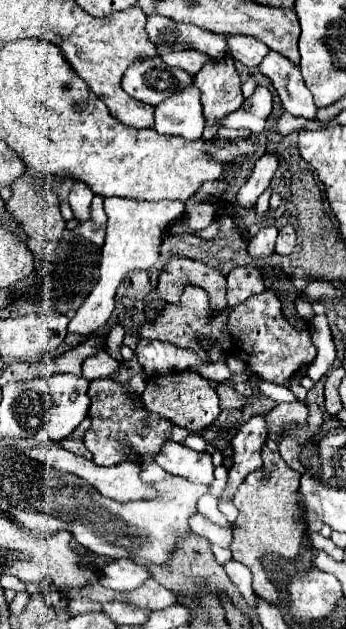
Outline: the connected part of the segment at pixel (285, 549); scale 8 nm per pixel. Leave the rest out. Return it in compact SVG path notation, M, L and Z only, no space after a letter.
M298 401L278 403L272 409L272 433L266 437L266 443L262 447L264 465L256 473L248 475L248 479L240 487L240 493L234 497L234 505L238 507L240 515L234 523L234 543L230 545L232 555L236 561L244 563L252 571L254 593L274 603L280 603L280 595L276 591L276 585L272 583L268 561L272 561L272 557L282 557L286 561L298 557L302 537L306 531L304 509L298 497L298 481L300 481L298 475L300 473L284 465L278 453L278 447L276 447L276 439L286 423L304 423L306 417L308 417L308 409L304 403L298 403Z

